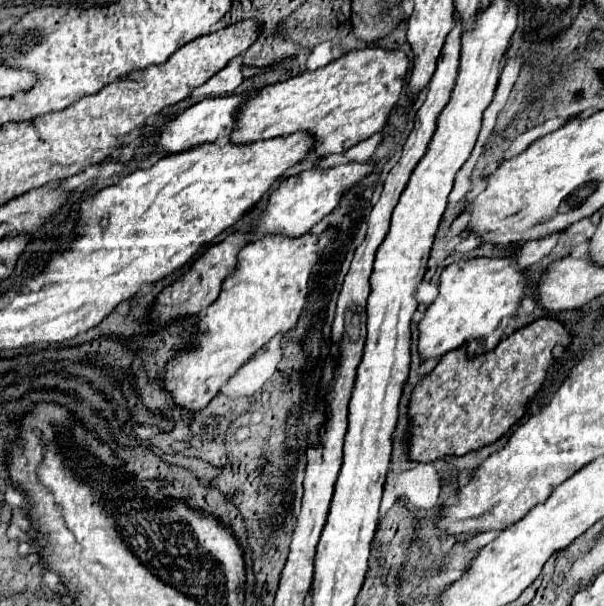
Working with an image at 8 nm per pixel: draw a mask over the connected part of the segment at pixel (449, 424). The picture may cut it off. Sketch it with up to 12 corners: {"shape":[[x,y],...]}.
{"shape":[[540,318],[412,390],[408,458],[500,440],[568,346]]}

